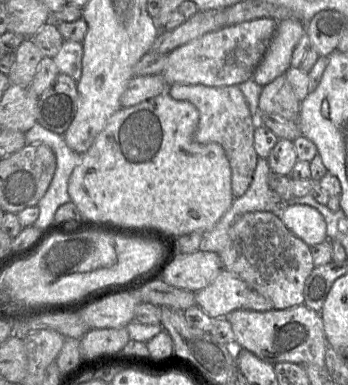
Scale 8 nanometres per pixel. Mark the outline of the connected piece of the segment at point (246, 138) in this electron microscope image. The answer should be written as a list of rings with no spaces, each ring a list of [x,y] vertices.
[[[173,84],[167,92],[175,100],[189,101],[196,106],[199,122],[194,134],[195,141],[201,144],[215,142],[223,147],[231,167],[233,196],[242,196],[250,186],[259,156],[254,148],[254,130],[258,122],[252,116],[239,86]]]

